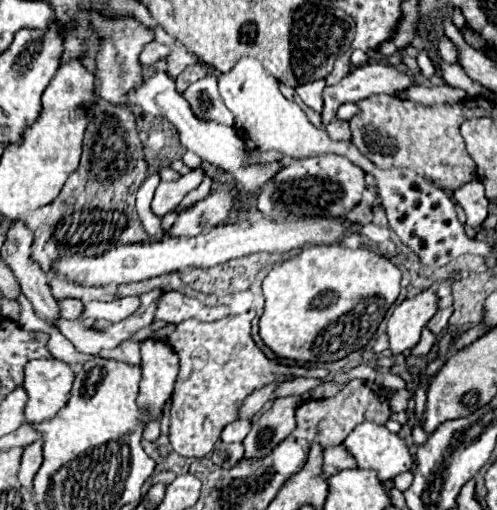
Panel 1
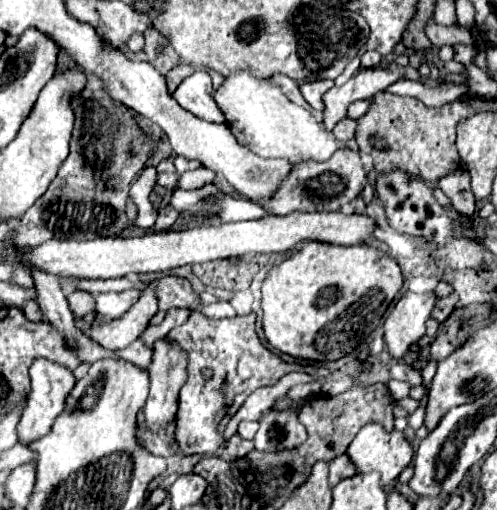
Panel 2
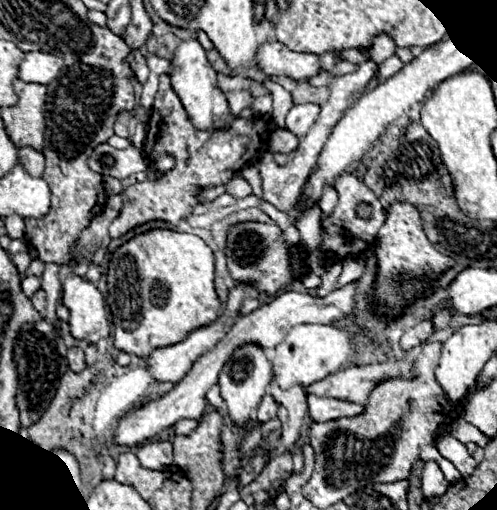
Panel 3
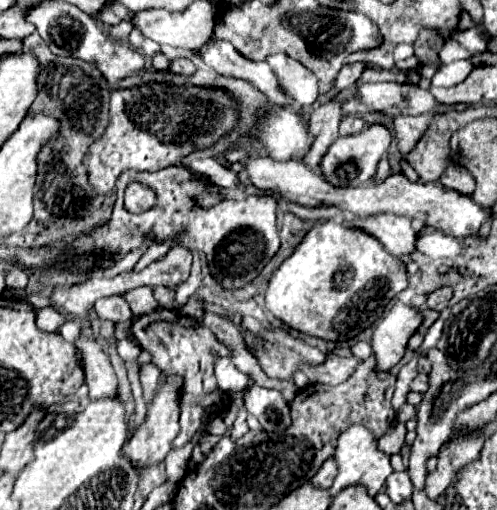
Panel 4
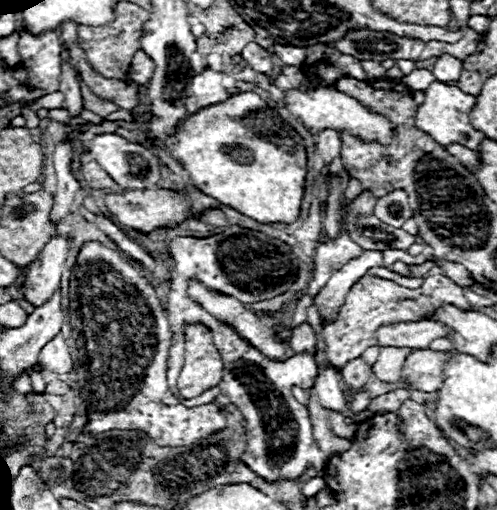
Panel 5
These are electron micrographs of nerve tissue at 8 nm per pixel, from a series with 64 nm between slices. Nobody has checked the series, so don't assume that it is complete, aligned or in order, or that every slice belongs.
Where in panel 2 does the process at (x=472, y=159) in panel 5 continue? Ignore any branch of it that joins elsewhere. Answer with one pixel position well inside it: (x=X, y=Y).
(x=340, y=469)

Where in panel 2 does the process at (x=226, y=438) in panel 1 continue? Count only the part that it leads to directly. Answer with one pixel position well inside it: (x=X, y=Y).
(x=247, y=430)

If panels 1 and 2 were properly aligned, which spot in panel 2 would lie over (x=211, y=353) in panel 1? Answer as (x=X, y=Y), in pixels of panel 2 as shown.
(x=218, y=349)

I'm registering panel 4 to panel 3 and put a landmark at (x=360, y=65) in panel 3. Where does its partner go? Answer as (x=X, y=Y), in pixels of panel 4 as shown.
(x=38, y=299)

